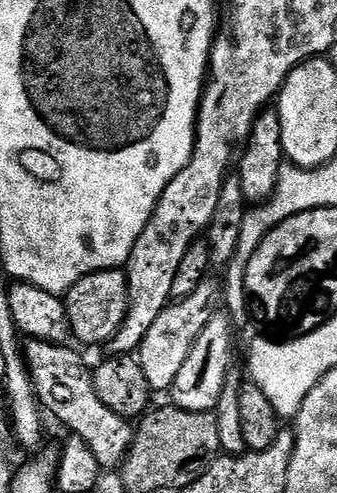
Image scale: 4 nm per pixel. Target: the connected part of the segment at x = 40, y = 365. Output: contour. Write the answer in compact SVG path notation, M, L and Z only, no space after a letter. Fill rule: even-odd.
M27 340L24 345L26 368L30 370L30 378L38 396L38 404L47 414L50 413L58 421L63 421L75 437L84 439L92 455L102 464L103 470L117 470L126 460L130 444L134 442L135 426L116 411L108 411L104 403L96 395L94 378L91 370L86 369L77 348L69 349L69 344Z

